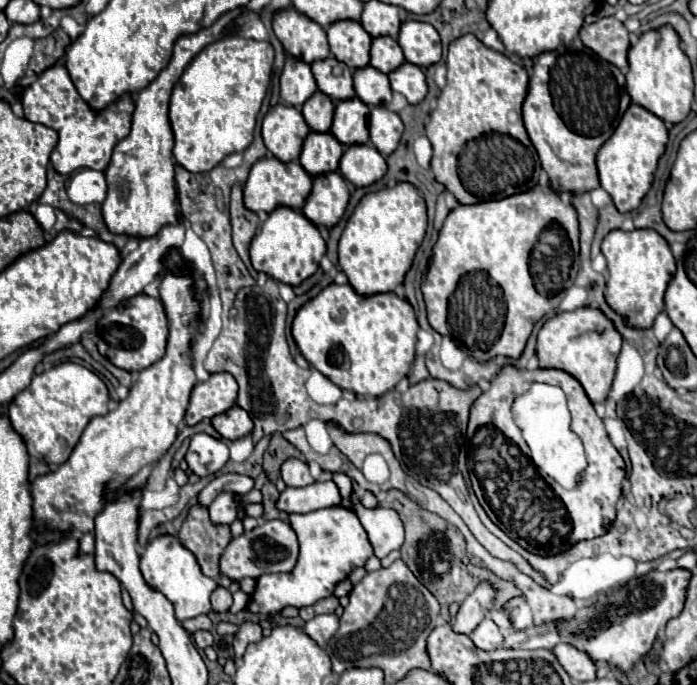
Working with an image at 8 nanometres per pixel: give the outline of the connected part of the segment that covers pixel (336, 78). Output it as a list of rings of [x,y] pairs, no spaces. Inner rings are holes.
[[[327,57],[323,61],[315,61],[311,67],[319,91],[331,97],[335,103],[355,97],[353,71],[345,63],[337,61],[335,57]]]

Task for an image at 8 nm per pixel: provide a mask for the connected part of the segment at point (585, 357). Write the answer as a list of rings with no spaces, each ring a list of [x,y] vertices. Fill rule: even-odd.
[[[581,307],[571,313],[557,313],[557,317],[549,319],[537,337],[537,357],[539,367],[543,369],[561,369],[575,377],[585,389],[591,403],[603,403],[609,395],[617,357],[621,353],[623,339],[615,331],[613,323],[597,309]]]

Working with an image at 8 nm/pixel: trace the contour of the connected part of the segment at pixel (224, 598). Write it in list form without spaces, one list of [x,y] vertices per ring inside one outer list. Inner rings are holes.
[[[217,587],[213,593],[211,593],[211,605],[213,605],[213,611],[217,613],[225,613],[233,603],[233,597],[231,597],[231,591],[225,589],[225,587]]]

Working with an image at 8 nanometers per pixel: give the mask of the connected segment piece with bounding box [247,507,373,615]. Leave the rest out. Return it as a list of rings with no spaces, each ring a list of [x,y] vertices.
[[[327,507],[317,509],[315,513],[291,515],[289,523],[297,533],[299,542],[299,561],[289,573],[265,573],[257,579],[257,587],[249,597],[247,609],[251,613],[273,615],[283,607],[309,607],[317,601],[331,597],[339,581],[343,581],[355,567],[373,555],[373,547],[367,539],[367,533],[359,517],[345,507]]]

